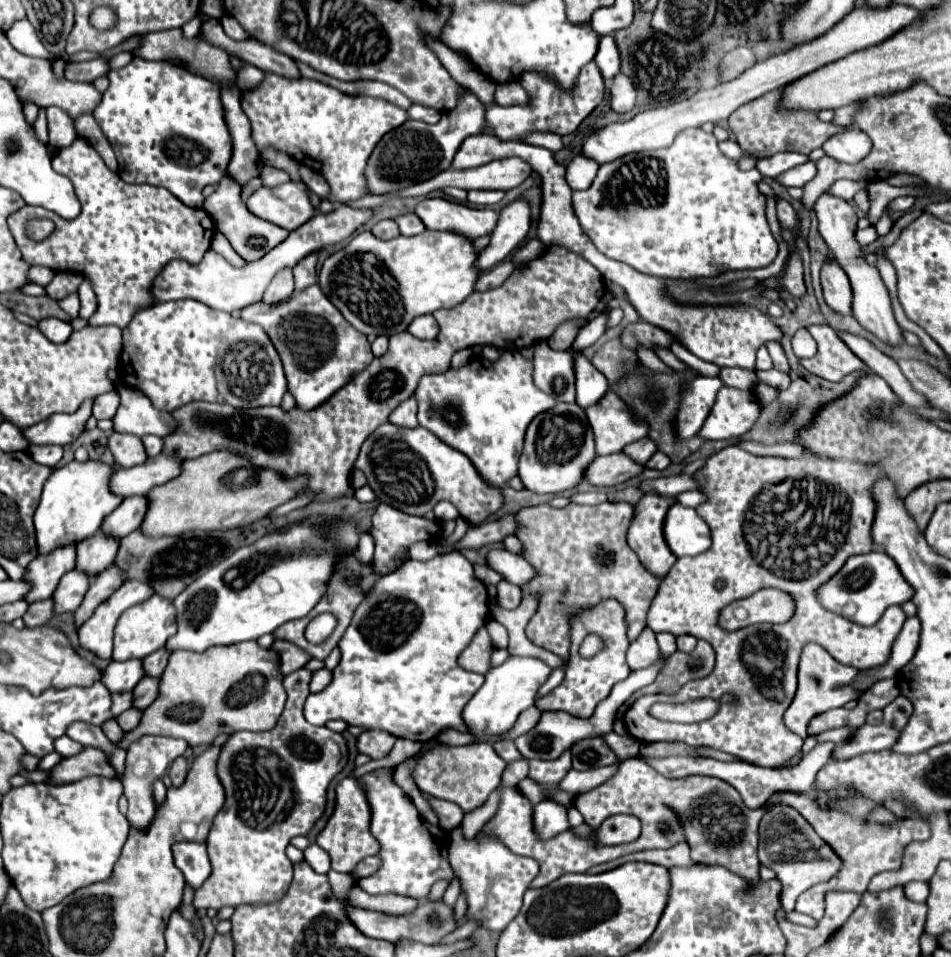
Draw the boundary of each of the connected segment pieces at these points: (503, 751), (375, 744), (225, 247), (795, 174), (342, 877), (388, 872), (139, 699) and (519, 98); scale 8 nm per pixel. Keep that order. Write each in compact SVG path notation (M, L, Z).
M500 741L500 743L496 743L496 745L494 745L494 751L496 751L506 763L512 763L512 761L516 761L516 759L522 759L522 755L518 753L518 749L514 747L512 741Z
M374 729L374 731L366 731L358 737L358 751L370 755L372 759L382 759L390 753L394 743L396 743L396 737L392 737L388 731Z
M218 233L218 235L214 237L212 249L214 249L216 253L220 253L228 263L232 263L232 265L236 265L236 267L242 267L246 264L244 259L242 259L234 249L232 249L232 245L228 243L228 239L226 239L222 233Z
M808 161L804 165L798 165L794 169L784 171L782 175L776 177L776 181L784 187L804 187L814 175L816 175L816 165L812 161Z
M330 871L330 873L328 873L328 879L330 879L330 885L332 885L332 889L334 889L336 897L340 897L342 901L346 901L346 893L350 891L352 883L356 883L356 881L354 881L354 877L352 877L350 873Z
M378 769L372 773L366 773L358 777L358 783L362 785L368 805L370 805L370 833L380 843L380 869L358 881L358 885L370 893L398 893L398 883L414 883L414 895L426 897L432 883L438 879L452 879L454 871L448 863L448 845L450 845L450 833L430 825L424 821L414 803L406 797L406 793L396 785L392 773L388 769Z
M142 677L134 689L134 707L136 709L146 709L148 705L152 705L152 701L158 697L158 683L160 679L156 677Z
M510 81L510 83L500 83L496 87L494 101L496 101L496 105L508 107L508 105L528 105L530 99L518 81Z

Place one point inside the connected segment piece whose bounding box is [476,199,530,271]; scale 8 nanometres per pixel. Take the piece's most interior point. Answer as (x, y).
(513, 223)

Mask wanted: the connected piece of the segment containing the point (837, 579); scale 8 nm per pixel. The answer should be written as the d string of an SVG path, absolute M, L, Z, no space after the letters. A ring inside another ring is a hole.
M882 551L850 557L846 565L826 585L818 589L820 603L828 611L844 615L858 625L874 625L890 605L902 605L910 601L912 595L914 595L912 585L902 577L894 559Z

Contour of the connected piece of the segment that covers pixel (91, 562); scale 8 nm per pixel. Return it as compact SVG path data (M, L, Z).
M102 531L94 533L92 537L86 537L84 541L80 541L80 545L76 545L78 549L76 569L94 577L104 567L110 567L114 563L118 547L120 547L120 539L106 535Z

